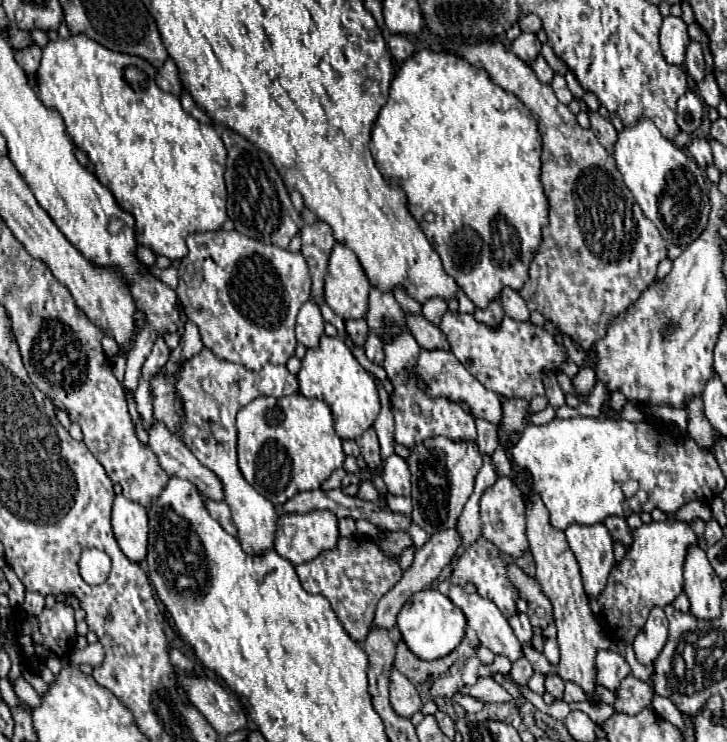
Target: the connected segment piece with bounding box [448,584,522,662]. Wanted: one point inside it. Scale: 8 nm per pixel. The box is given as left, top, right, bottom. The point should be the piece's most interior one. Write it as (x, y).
(494, 632)

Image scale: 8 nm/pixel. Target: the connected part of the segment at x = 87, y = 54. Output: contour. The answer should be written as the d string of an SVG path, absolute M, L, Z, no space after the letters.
M78 34L48 42L36 78L42 102L60 112L72 142L94 162L96 178L112 192L118 206L134 216L138 244L150 248L156 256L182 260L188 252L188 234L222 228L226 220L226 148L212 126L194 120L182 110L176 96L158 88L156 70L150 62L112 52L86 34Z

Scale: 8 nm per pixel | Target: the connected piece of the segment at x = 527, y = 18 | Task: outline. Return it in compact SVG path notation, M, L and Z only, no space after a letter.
M524 14L524 16L520 16L518 26L520 26L522 32L534 32L536 34L542 28L542 22L536 14Z

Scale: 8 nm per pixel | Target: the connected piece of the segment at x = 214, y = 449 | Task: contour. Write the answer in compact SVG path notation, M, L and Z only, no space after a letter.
M202 348L196 356L182 362L176 370L176 392L180 394L182 418L180 436L190 452L210 468L224 488L224 502L232 512L232 520L238 528L238 540L248 554L260 554L274 548L274 532L278 514L274 506L260 496L240 474L236 462L236 424L234 418L242 406L260 396L290 396L298 390L296 376L286 370L286 366L264 364L262 370L252 372L240 364L220 360L210 348Z

